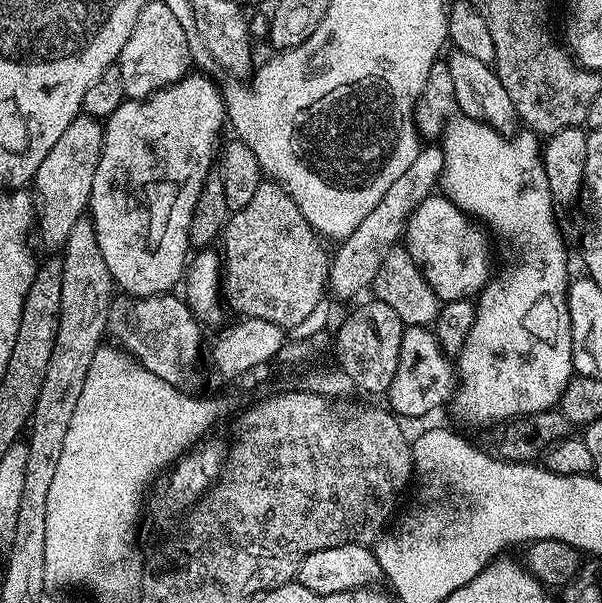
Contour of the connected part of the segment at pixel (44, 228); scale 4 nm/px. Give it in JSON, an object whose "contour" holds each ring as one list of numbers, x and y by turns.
{"contour":[[81,113,74,121,70,121,70,125,66,125,62,137,54,141,54,149,50,149,42,165,38,165,30,191,34,196,34,235,40,238,42,246,63,248,66,237,70,237,74,221,83,218,103,144,104,123]]}

